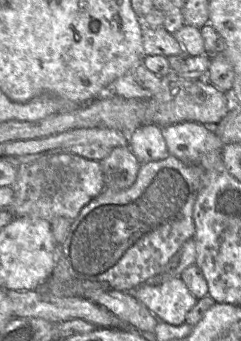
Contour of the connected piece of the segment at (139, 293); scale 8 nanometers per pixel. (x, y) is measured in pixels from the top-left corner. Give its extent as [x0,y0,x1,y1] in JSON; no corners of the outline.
[133,277,198,325]

